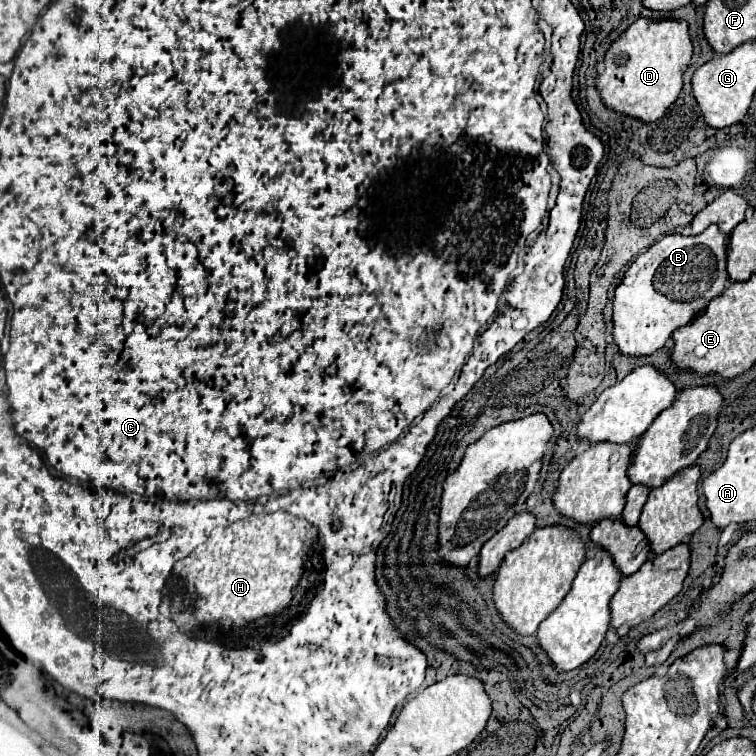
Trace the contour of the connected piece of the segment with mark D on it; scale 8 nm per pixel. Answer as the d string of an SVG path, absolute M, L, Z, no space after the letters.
M635 20L607 50L605 72L597 76L597 88L607 108L653 122L677 100L683 90L683 74L693 56L689 24L685 20Z

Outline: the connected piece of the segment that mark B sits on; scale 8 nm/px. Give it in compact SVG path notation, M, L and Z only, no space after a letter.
M711 224L707 230L703 230L701 234L697 236L683 236L683 234L665 234L659 242L655 242L645 254L641 254L631 266L629 270L625 272L625 278L623 282L617 286L615 290L615 300L613 300L613 338L619 346L619 350L623 354L629 354L629 356L647 356L647 354L653 354L655 350L663 348L665 342L671 338L671 334L679 328L679 326L685 326L693 316L697 316L715 296L723 294L723 290L729 286L729 274L727 274L727 236L715 226Z

